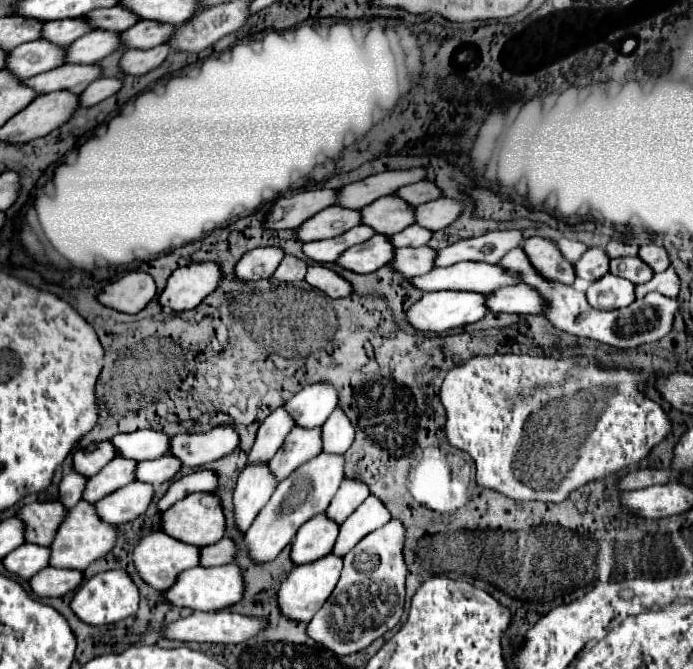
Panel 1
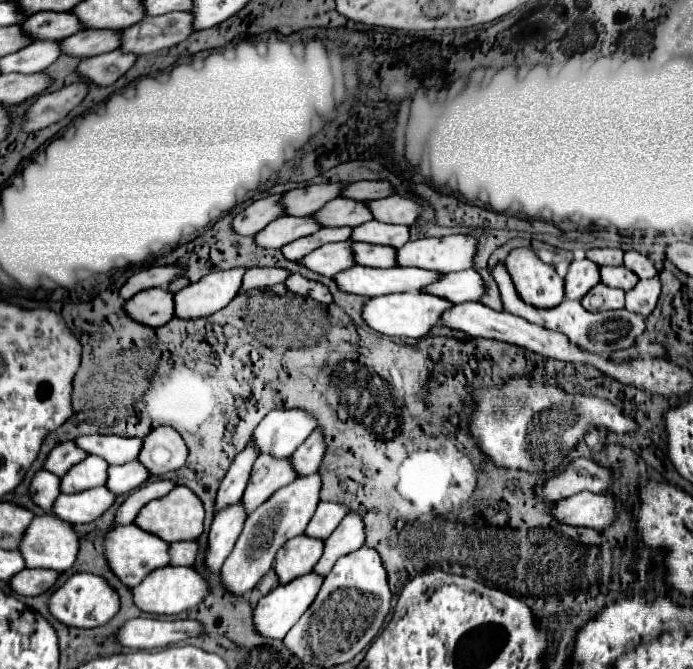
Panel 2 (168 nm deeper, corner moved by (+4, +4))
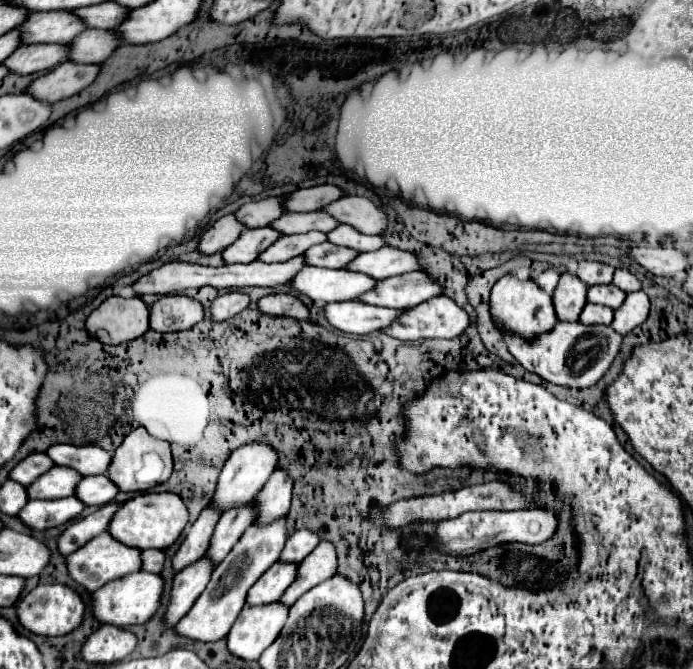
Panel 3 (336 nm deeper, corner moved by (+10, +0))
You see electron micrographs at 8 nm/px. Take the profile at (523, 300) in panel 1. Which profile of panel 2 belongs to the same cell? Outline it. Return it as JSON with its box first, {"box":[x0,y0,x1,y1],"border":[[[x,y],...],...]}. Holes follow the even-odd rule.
{"box":[421,269,485,303],"border":[[[475,269],[467,271],[455,271],[455,273],[443,273],[435,285],[427,285],[427,289],[421,289],[423,293],[435,293],[435,297],[447,297],[451,303],[463,303],[463,301],[479,301],[485,285]]]}

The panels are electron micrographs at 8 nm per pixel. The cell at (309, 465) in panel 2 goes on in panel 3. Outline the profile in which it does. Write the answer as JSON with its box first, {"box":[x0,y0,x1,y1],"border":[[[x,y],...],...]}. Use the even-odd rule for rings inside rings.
{"box":[257,469,293,523],"border":[[[277,469],[269,481],[265,483],[265,489],[257,493],[257,507],[259,507],[259,519],[257,523],[269,523],[289,511],[291,505],[291,493],[293,493],[293,479],[287,469]]]}

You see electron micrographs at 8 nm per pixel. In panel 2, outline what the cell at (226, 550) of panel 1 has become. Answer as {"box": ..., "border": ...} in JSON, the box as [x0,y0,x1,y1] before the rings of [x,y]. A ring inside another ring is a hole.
{"box":[169,541,197,565],"border":[[[195,541],[169,543],[169,553],[171,553],[169,565],[193,565],[197,555],[197,543]]]}

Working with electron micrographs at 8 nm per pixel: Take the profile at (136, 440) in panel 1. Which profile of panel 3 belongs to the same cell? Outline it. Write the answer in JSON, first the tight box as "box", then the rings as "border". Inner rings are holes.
{"box":[49,445,113,475],"border":[[[53,445],[49,447],[49,457],[55,465],[67,465],[77,469],[81,475],[103,475],[107,473],[113,453],[99,445]]]}

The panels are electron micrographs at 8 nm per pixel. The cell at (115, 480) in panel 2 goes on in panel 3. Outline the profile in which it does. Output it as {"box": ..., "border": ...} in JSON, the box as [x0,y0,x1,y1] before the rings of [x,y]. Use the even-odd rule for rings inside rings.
{"box":[77,475,119,507],"border":[[[93,475],[93,477],[83,477],[83,481],[77,485],[77,497],[85,501],[89,507],[101,507],[107,505],[115,499],[119,493],[119,487],[107,477],[107,475]]]}

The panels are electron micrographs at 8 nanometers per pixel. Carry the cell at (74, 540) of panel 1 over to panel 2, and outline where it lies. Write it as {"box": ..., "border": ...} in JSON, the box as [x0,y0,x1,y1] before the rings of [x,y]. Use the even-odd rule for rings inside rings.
{"box":[19,513,79,573],"border":[[[53,513],[43,517],[33,517],[31,525],[27,527],[27,533],[23,533],[23,541],[19,543],[19,553],[25,561],[25,567],[29,569],[53,569],[57,573],[67,571],[79,551],[79,535],[73,531],[73,527],[67,521],[61,521]]]}

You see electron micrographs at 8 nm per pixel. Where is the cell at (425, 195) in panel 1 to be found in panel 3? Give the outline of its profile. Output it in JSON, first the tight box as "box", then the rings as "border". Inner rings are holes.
{"box":[287,185,345,211],"border":[[[319,185],[319,187],[299,189],[289,195],[287,211],[317,211],[341,197],[345,197],[345,193],[335,185]]]}

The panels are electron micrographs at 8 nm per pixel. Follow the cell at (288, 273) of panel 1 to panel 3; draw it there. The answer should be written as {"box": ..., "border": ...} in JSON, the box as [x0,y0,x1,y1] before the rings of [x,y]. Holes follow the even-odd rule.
{"box":[211,289,249,321],"border":[[[237,289],[217,297],[211,305],[211,315],[215,321],[225,321],[225,319],[231,319],[235,317],[237,313],[241,313],[247,305],[249,305],[249,295],[247,293],[241,293]]]}

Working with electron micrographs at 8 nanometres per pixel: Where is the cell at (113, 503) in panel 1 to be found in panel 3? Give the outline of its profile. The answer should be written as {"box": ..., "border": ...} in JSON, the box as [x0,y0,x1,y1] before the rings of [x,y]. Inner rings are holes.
{"box":[19,497,85,531],"border":[[[65,497],[55,501],[29,501],[25,509],[19,513],[19,519],[31,529],[43,531],[51,527],[67,525],[71,519],[79,517],[85,509],[85,503],[79,497]]]}

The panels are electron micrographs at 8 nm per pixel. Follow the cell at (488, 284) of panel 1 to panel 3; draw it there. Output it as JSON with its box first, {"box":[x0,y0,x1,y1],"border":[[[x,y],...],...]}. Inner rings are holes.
{"box":[293,267,377,303],"border":[[[305,267],[293,279],[293,287],[313,301],[333,303],[351,301],[377,287],[377,279],[365,273],[353,273],[347,269],[325,269],[325,267]]]}

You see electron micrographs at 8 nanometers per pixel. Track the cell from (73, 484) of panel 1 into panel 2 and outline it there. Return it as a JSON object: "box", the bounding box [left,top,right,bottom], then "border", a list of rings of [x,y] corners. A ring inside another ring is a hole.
{"box":[29,471,59,513],"border":[[[49,471],[35,473],[29,485],[29,495],[35,505],[39,505],[45,513],[49,513],[53,507],[53,501],[59,495],[59,477]]]}

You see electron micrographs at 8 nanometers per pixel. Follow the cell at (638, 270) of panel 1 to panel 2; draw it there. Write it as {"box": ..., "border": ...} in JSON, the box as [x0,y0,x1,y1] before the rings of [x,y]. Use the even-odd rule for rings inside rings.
{"box":[601,265,639,291],"border":[[[623,265],[621,267],[601,267],[601,283],[603,285],[629,291],[637,285],[637,281],[639,281],[639,277],[635,273],[629,273]]]}

